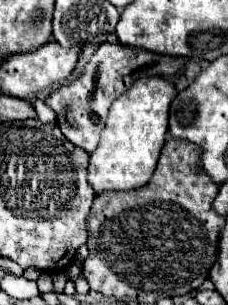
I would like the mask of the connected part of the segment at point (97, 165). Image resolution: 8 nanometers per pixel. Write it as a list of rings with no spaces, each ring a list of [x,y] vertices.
[[[140,78],[110,106],[98,148],[90,154],[88,182],[96,194],[134,190],[148,184],[156,170],[160,150],[168,134],[168,108],[176,96],[174,84],[164,78]]]

